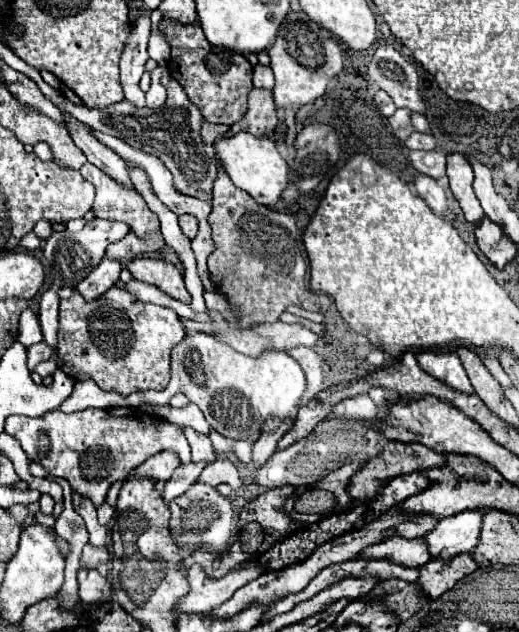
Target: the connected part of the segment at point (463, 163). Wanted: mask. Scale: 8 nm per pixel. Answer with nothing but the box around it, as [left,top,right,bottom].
[447,154,485,226]

